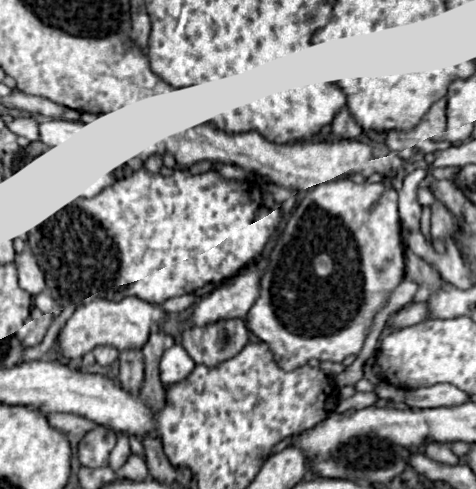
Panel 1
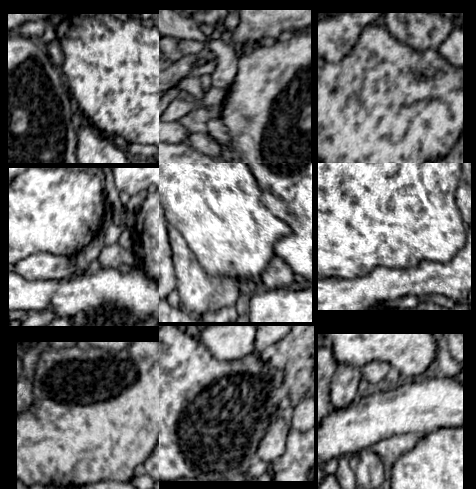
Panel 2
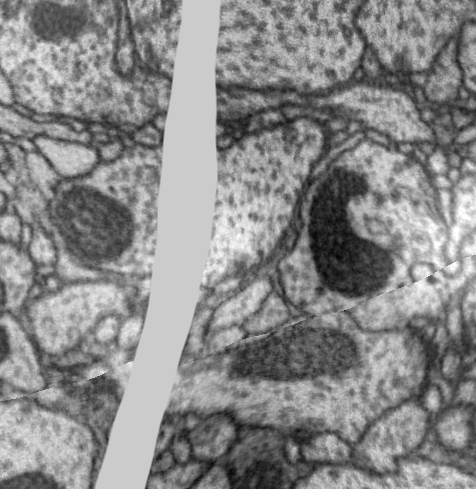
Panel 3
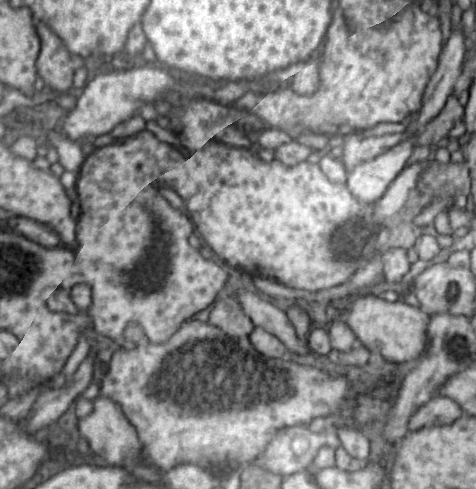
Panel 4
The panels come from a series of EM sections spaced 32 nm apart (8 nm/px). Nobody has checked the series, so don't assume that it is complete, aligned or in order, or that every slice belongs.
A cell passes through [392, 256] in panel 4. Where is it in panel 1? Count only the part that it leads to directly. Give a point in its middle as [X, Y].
[32, 280]

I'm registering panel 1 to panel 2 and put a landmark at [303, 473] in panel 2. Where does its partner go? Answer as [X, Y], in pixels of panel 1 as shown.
[0, 309]

